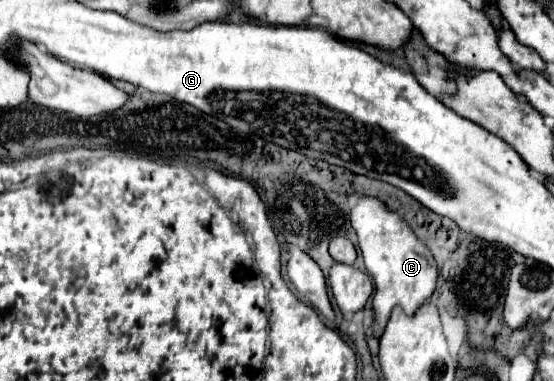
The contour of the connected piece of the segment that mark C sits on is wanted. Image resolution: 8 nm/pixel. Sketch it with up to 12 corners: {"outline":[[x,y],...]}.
{"outline":[[381,200],[351,224],[373,280],[373,336],[433,294],[425,244]]}

